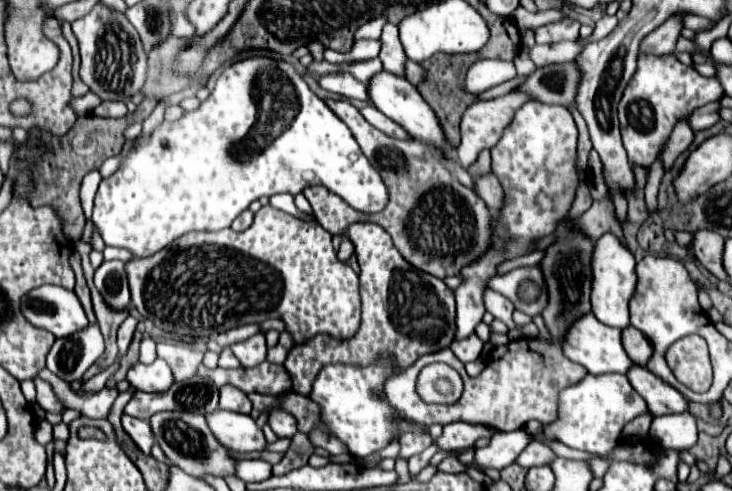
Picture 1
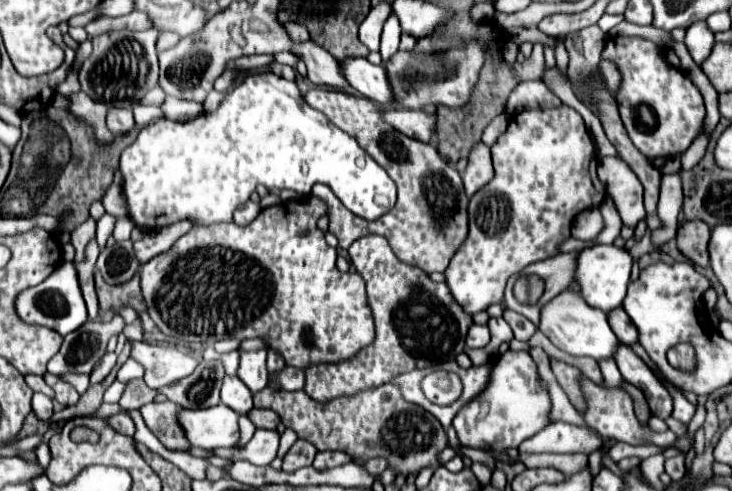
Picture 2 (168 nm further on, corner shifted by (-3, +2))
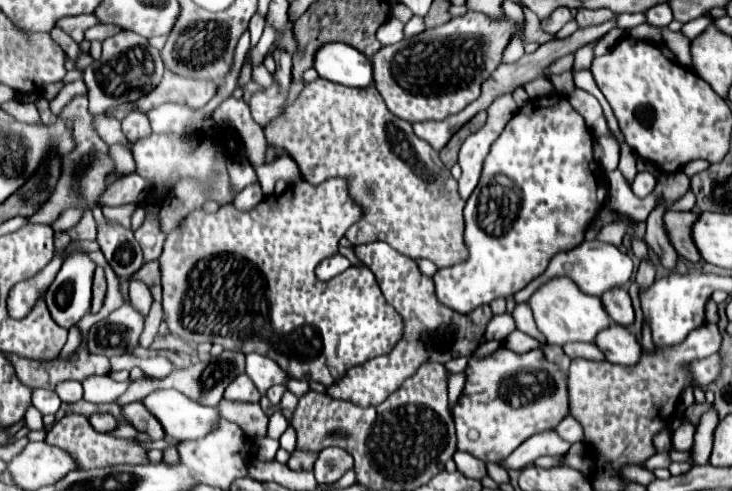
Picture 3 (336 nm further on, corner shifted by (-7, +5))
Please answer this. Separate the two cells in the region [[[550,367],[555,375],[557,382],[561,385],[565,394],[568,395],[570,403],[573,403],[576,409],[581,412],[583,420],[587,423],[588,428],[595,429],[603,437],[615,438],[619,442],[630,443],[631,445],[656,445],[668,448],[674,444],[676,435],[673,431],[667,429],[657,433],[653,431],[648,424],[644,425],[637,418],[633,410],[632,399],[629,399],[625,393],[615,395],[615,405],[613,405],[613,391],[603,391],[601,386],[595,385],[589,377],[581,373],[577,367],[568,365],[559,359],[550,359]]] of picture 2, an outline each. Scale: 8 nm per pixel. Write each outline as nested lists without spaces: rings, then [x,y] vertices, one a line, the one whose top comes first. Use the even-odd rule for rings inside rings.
[[[554,358],[550,359],[550,367],[557,382],[559,382],[565,394],[568,395],[570,403],[573,403],[578,410],[585,408],[585,402],[578,384],[578,374],[580,374],[578,368]]]
[[[581,372],[578,374],[578,377],[579,388],[585,402],[585,408],[579,411],[581,412],[581,416],[583,416],[583,420],[587,423],[588,428],[597,430],[603,437],[615,438],[619,442],[623,441],[634,446],[656,445],[662,448],[668,448],[674,444],[676,435],[673,431],[667,429],[663,433],[657,433],[648,424],[644,425],[639,421],[633,410],[632,399],[629,399],[625,393],[623,395],[615,395],[615,405],[613,405],[613,391],[609,391],[609,393],[603,391],[601,386],[595,385],[589,377],[586,377]]]

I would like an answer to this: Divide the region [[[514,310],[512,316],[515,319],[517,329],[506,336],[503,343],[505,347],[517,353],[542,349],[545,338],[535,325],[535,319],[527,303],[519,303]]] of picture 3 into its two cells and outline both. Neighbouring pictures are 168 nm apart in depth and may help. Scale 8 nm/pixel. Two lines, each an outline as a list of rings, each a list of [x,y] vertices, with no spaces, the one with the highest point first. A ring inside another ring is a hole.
[[[519,303],[512,313],[513,319],[517,325],[517,329],[524,334],[528,334],[532,338],[545,342],[543,334],[535,325],[535,319],[531,313],[531,309],[527,303]]]
[[[516,329],[506,336],[503,344],[505,347],[513,350],[513,352],[524,353],[530,352],[530,350],[542,349],[543,342]]]

